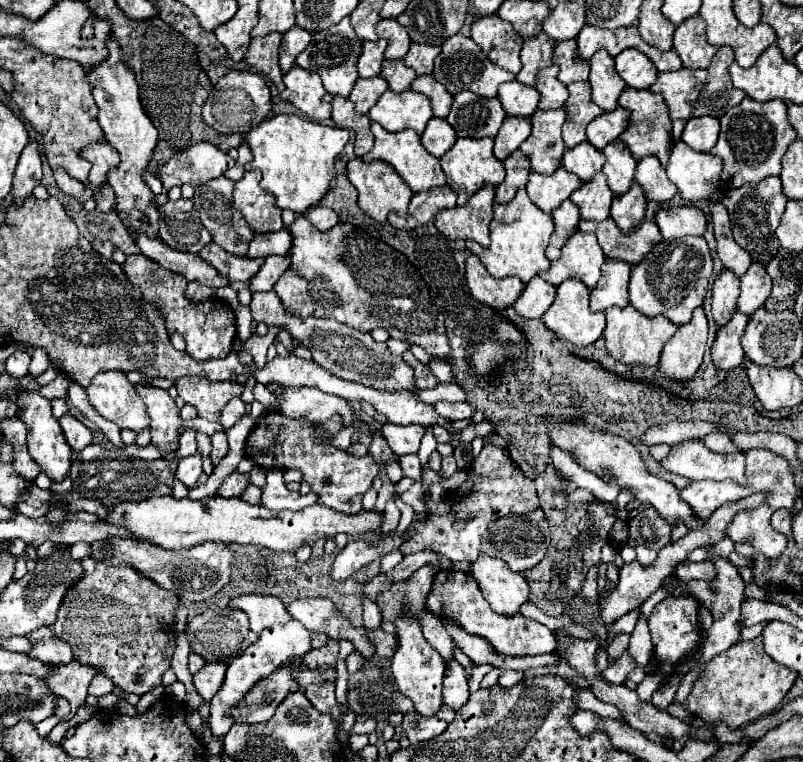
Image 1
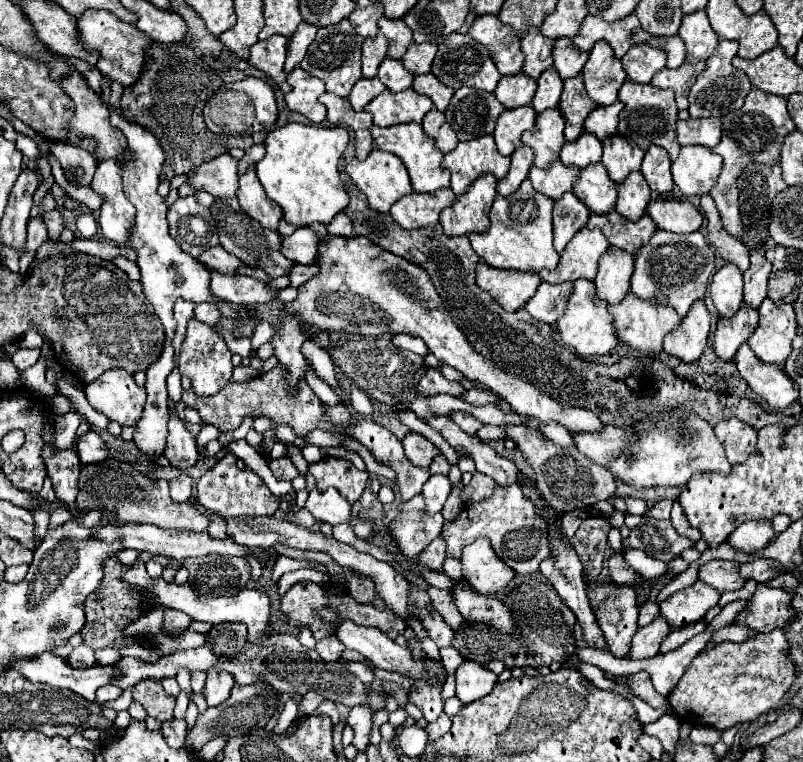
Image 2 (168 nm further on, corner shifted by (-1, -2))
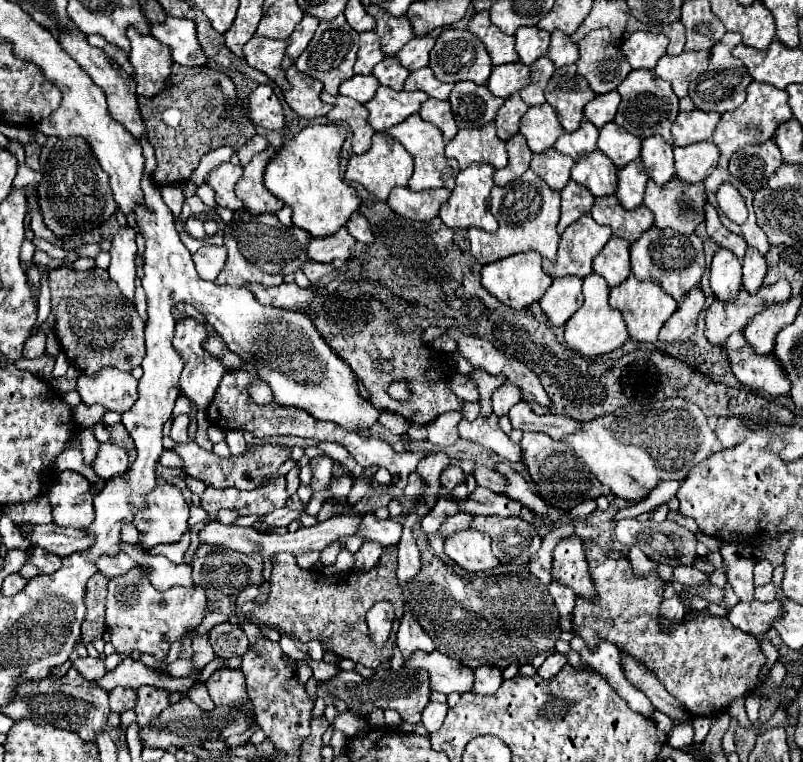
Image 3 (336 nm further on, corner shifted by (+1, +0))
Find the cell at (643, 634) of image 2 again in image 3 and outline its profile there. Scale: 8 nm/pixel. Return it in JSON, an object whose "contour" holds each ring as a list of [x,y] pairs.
{"contour":[[[674,596],[674,598],[670,598],[670,600],[662,600],[662,604],[660,604],[660,616],[662,616],[662,618],[674,620],[674,622],[682,622],[684,614],[686,614],[686,608],[684,608],[684,604],[680,602],[678,596]]]}

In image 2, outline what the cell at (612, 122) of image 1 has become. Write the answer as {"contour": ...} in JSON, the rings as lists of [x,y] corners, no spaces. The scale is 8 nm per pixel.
{"contour":[[[616,100],[616,102],[610,104],[610,106],[598,106],[598,108],[594,108],[594,110],[588,114],[588,118],[586,118],[586,122],[584,122],[584,128],[586,128],[588,132],[594,132],[598,140],[604,140],[604,138],[616,134],[618,114],[620,114],[622,108],[624,108],[624,104],[622,104],[620,100]]]}

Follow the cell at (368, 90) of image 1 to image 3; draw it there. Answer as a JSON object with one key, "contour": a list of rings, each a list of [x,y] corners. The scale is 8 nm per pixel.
{"contour":[[[370,74],[370,76],[352,76],[348,82],[340,86],[340,94],[348,96],[360,104],[366,104],[378,90],[380,82]]]}

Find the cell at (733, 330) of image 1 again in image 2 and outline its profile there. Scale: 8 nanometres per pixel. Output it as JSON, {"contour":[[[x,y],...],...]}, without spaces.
{"contour":[[[740,308],[732,318],[720,318],[714,332],[714,352],[722,360],[732,360],[740,344],[748,340],[758,324],[756,308]]]}

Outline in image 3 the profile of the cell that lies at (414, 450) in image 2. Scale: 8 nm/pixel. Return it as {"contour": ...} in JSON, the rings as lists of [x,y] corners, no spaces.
{"contour":[[[426,452],[426,456],[420,460],[416,472],[430,484],[430,488],[422,494],[422,498],[426,498],[428,506],[432,508],[436,504],[436,492],[440,486],[440,472],[452,462],[452,458],[444,452]]]}

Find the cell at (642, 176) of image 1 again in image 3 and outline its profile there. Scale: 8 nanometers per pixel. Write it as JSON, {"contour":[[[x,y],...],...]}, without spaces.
{"contour":[[[652,136],[642,140],[642,154],[640,154],[648,178],[656,184],[666,184],[674,176],[674,158],[672,146],[664,142],[660,136]]]}

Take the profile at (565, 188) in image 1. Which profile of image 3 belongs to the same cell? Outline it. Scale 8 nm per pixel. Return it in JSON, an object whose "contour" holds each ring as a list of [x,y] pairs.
{"contour":[[[554,148],[542,154],[534,154],[530,162],[530,170],[540,178],[544,178],[544,182],[552,190],[562,190],[568,184],[572,166],[574,166],[574,160],[564,154],[558,154]]]}

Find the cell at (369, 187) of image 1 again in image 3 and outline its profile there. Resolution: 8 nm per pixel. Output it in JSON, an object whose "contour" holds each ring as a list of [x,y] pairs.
{"contour":[[[374,134],[372,136],[372,146],[368,152],[360,154],[360,156],[350,156],[348,166],[346,166],[346,180],[350,182],[358,182],[362,184],[374,198],[380,198],[382,202],[388,198],[388,194],[392,192],[392,188],[396,186],[408,186],[408,180],[412,176],[412,156],[404,150],[404,146],[400,146],[400,142],[386,138],[382,134]]]}

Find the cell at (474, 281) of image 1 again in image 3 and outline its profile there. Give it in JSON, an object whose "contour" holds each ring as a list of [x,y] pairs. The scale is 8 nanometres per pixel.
{"contour":[[[526,252],[526,254],[516,254],[512,258],[504,258],[502,262],[482,266],[482,286],[488,288],[488,292],[496,296],[502,304],[514,310],[528,308],[530,304],[538,302],[544,296],[544,292],[548,290],[548,286],[552,284],[552,278],[542,270],[540,262],[542,262],[540,254]]]}

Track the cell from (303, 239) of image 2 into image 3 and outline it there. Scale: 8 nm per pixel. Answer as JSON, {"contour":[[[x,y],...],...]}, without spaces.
{"contour":[[[340,228],[328,238],[312,238],[312,242],[308,242],[308,258],[324,264],[336,262],[336,268],[340,268],[344,262],[348,262],[348,258],[352,258],[354,244],[356,240],[344,228]]]}

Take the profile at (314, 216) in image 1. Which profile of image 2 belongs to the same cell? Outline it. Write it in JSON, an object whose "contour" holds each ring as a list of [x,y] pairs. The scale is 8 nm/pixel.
{"contour":[[[340,212],[340,214],[330,222],[330,226],[326,226],[326,230],[328,230],[328,234],[332,234],[332,236],[354,236],[354,224],[352,224],[352,220],[350,220],[344,212]]]}

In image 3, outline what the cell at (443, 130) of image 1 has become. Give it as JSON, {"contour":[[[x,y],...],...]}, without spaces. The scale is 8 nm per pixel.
{"contour":[[[428,98],[420,108],[420,116],[426,122],[436,124],[436,128],[442,132],[446,142],[450,142],[458,132],[452,110],[450,110],[450,102],[440,102],[436,98]]]}

